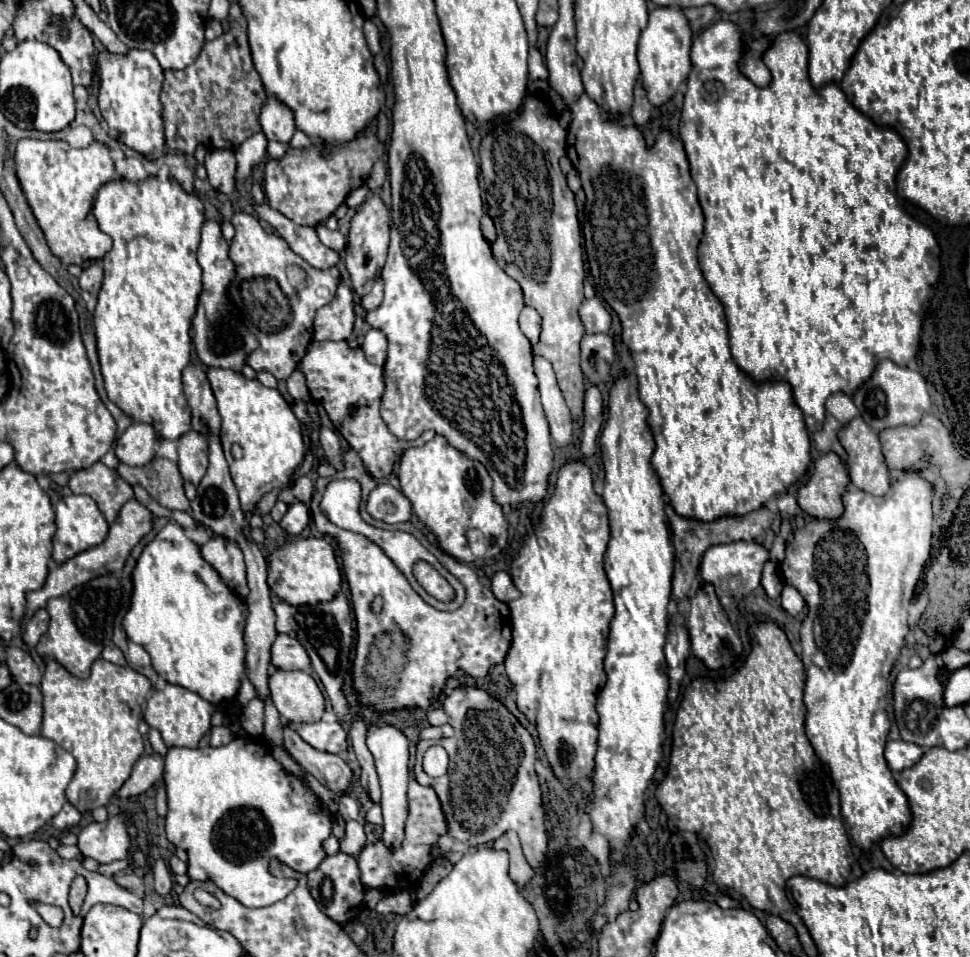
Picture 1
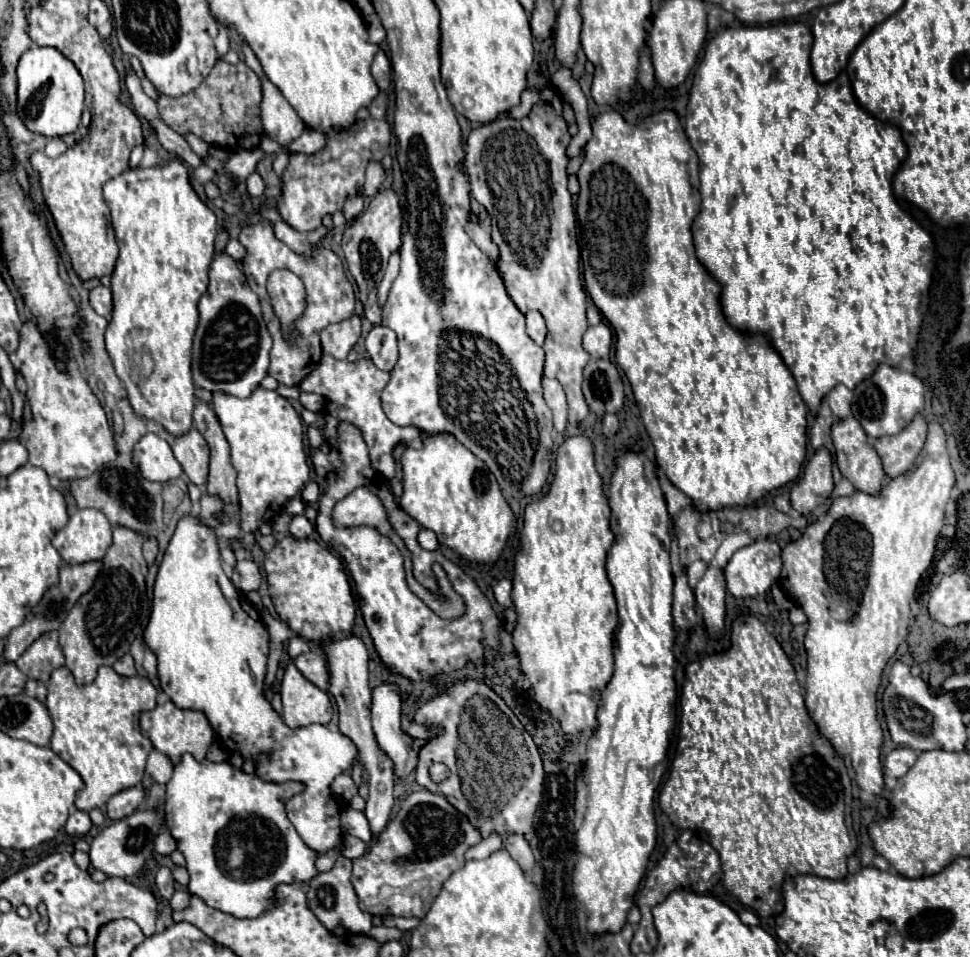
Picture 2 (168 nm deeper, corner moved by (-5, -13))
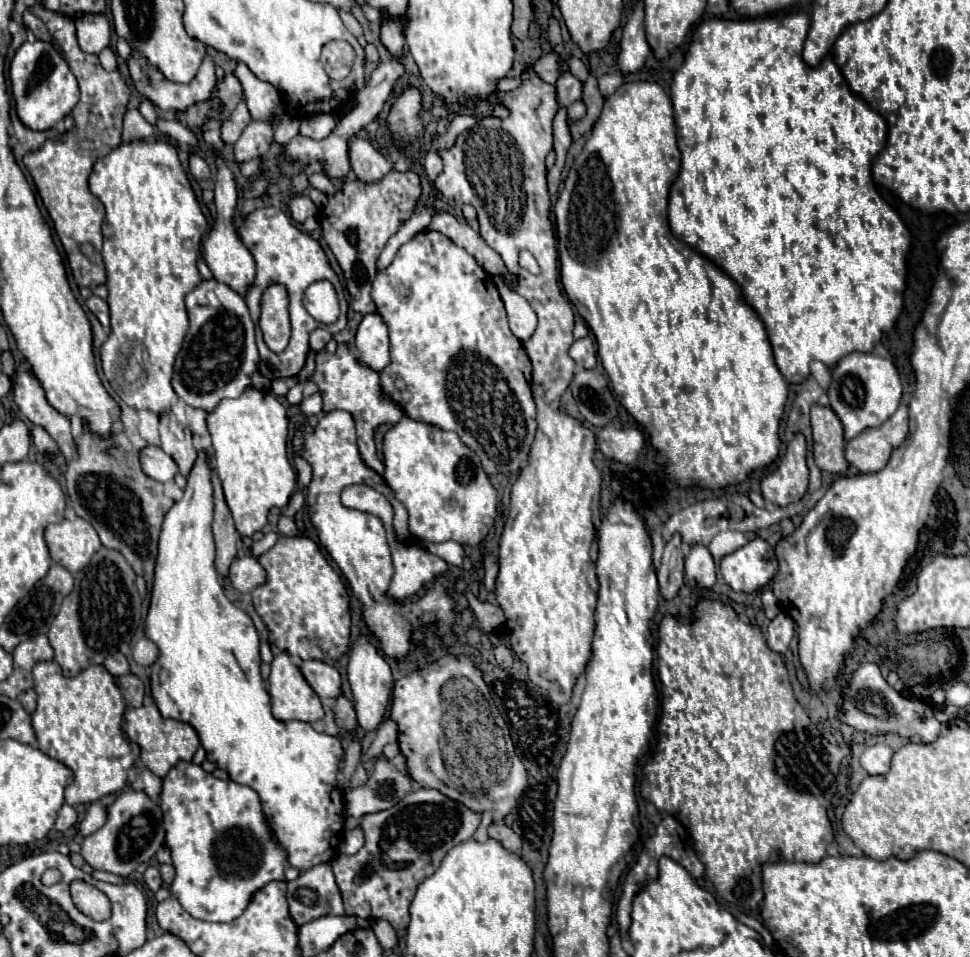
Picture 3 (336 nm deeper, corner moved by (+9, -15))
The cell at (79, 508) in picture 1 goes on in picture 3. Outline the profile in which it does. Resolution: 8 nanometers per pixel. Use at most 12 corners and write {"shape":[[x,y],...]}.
{"shape":[[81,517],[45,529],[51,559],[71,573],[103,547]]}

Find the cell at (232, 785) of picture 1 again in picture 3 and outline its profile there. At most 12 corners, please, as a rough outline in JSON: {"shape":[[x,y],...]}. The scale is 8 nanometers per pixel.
{"shape":[[181,761],[159,807],[195,919],[229,923],[285,879],[251,787]]}

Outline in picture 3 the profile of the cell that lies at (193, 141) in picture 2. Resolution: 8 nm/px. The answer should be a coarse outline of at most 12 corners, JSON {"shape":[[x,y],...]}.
{"shape":[[149,99],[139,105],[141,115],[155,127],[157,115]]}

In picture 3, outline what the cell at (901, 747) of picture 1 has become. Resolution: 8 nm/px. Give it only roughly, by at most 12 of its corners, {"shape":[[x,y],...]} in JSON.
{"shape":[[885,743],[865,749],[861,765],[869,775],[887,775],[893,749]]}

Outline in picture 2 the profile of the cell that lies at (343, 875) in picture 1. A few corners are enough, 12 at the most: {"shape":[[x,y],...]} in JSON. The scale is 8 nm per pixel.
{"shape":[[351,859],[309,881],[307,905],[329,931],[369,933]]}

